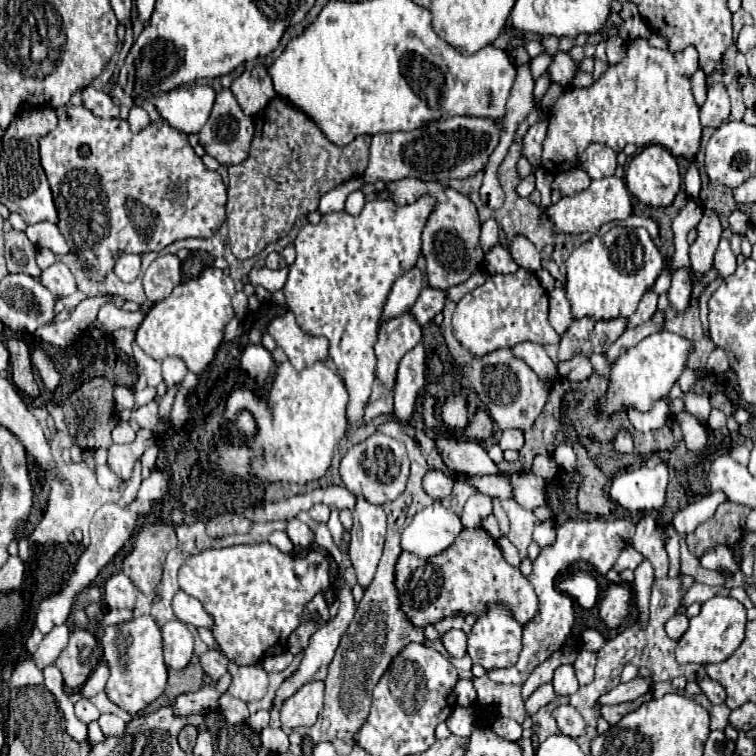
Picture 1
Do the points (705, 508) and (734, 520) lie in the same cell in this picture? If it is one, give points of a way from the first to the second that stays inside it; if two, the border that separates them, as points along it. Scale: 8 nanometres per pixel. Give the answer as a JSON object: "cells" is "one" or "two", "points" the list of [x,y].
{"cells":"two","points":[[686,537],[692,534],[703,522],[712,518],[719,504],[727,501]]}

